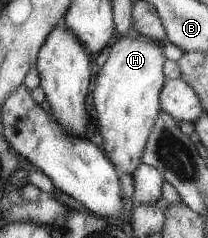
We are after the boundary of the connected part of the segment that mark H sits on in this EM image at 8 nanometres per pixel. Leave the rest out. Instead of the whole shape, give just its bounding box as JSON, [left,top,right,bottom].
[94,34,168,175]

